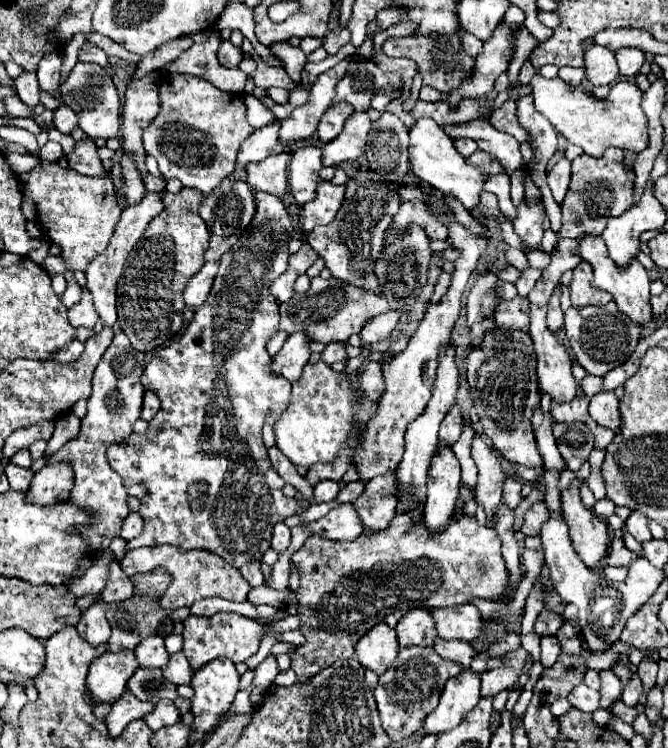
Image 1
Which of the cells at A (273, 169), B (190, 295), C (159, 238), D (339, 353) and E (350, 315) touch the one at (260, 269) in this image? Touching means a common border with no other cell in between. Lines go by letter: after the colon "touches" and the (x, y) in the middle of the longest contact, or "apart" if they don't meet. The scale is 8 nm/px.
A: touches (269, 194)
B: touches (211, 286)
C: touches (171, 343)
D: apart
E: touches (279, 316)

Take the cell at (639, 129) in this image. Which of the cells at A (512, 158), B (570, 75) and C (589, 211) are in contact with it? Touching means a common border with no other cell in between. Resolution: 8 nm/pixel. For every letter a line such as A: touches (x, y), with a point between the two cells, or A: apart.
A: apart
B: touches (567, 84)
C: touches (605, 151)

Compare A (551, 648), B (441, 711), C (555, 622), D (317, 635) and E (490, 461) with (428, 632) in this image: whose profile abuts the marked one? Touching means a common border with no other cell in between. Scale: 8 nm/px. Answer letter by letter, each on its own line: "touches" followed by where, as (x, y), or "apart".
A: apart
B: apart
C: apart
D: touches (416, 608)
E: apart

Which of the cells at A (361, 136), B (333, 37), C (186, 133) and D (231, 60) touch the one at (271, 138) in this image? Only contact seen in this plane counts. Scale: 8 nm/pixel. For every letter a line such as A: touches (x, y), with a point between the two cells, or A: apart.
A: apart
B: apart
C: touches (238, 151)
D: apart

